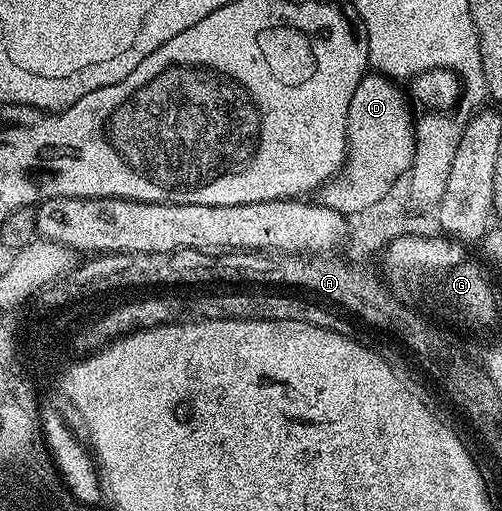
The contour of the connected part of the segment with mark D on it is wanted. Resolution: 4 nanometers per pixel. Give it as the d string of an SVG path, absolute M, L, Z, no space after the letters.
M373 71L355 87L351 107L347 107L345 163L337 176L321 186L320 204L351 215L353 210L381 197L411 165L416 154L416 126L411 117L409 121L407 103L397 85L396 80Z

